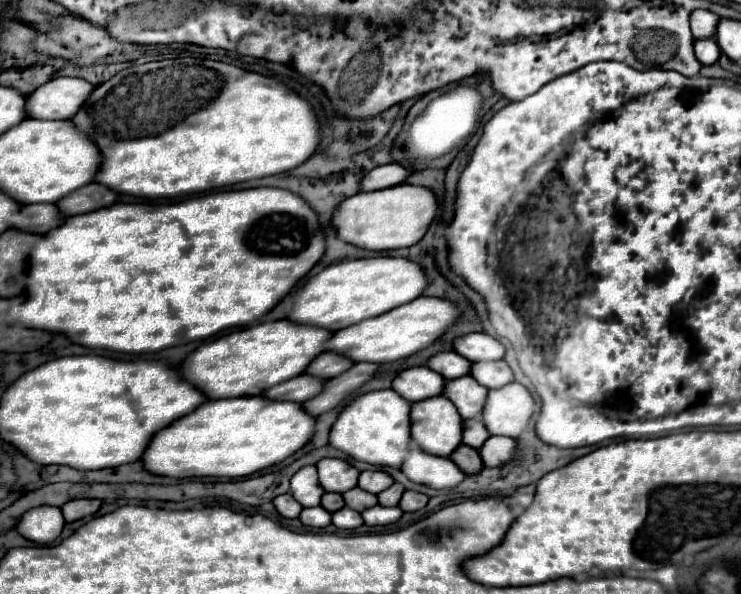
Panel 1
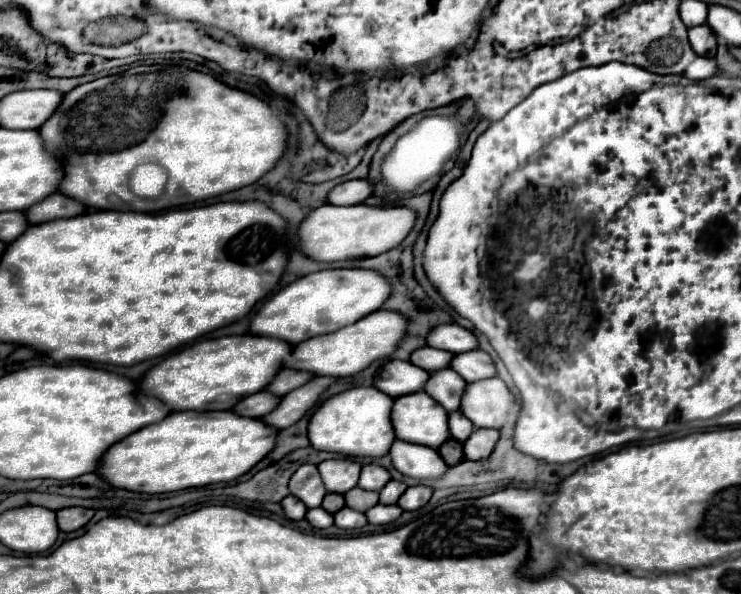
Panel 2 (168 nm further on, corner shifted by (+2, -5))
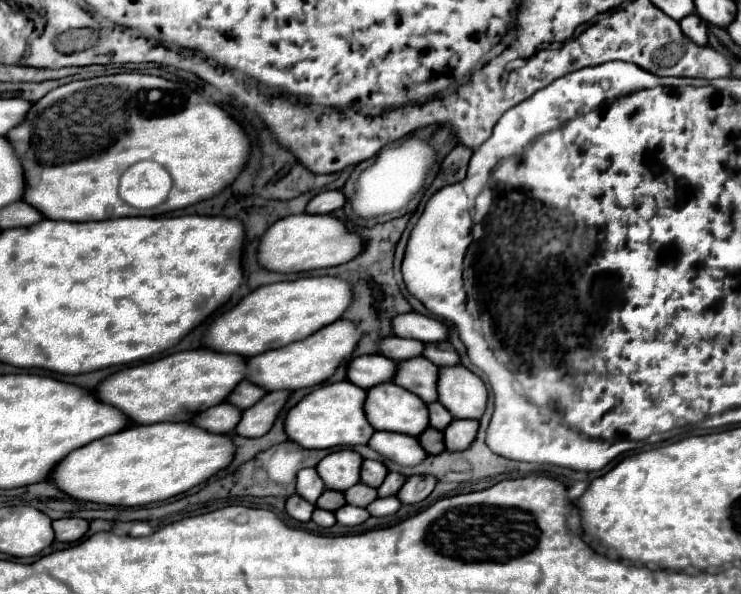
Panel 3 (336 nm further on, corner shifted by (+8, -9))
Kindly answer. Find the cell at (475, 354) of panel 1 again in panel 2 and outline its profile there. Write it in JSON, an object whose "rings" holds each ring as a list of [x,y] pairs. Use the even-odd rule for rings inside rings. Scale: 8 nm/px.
{"rings":[[[457,323],[435,327],[429,333],[427,343],[435,349],[443,349],[443,351],[451,351],[451,353],[467,353],[473,349],[479,349],[477,337],[469,329],[463,329]]]}

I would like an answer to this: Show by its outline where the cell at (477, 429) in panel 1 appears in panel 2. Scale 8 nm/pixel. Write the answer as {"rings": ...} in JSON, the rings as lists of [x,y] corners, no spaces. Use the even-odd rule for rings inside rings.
{"rings":[[[451,413],[449,415],[449,433],[451,437],[455,437],[457,441],[465,441],[465,437],[469,437],[469,433],[473,433],[473,423],[461,413]]]}

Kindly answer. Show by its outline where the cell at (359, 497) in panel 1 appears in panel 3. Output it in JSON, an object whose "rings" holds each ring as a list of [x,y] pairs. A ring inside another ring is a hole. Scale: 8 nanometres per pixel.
{"rings":[[[361,481],[355,483],[351,489],[345,491],[347,503],[357,505],[357,507],[367,507],[375,497],[377,497],[377,489],[371,487],[371,485],[365,485],[365,483],[361,483]]]}

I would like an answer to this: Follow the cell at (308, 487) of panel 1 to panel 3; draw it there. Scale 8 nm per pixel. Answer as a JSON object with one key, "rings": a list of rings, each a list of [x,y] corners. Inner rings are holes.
{"rings":[[[301,469],[297,473],[297,495],[305,497],[309,503],[315,503],[325,491],[325,485],[315,469]]]}

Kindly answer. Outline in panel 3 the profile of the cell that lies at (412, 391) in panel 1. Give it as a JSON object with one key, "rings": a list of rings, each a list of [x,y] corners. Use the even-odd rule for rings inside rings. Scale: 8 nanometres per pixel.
{"rings":[[[381,355],[371,357],[353,357],[347,365],[347,381],[369,389],[373,385],[391,381],[395,375],[395,363]]]}

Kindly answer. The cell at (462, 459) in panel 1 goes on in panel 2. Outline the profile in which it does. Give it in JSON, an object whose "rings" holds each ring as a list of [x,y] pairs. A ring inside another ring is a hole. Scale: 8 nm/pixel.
{"rings":[[[449,439],[447,443],[443,443],[441,449],[439,449],[439,453],[441,453],[441,457],[445,459],[445,463],[447,463],[449,467],[461,463],[463,457],[465,457],[465,455],[463,455],[463,445],[461,445],[457,439]]]}

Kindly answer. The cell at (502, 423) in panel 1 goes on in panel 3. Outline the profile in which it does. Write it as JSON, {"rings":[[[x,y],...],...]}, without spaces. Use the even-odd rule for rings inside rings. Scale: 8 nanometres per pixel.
{"rings":[[[463,365],[439,369],[439,401],[459,419],[481,419],[487,407],[485,383]]]}

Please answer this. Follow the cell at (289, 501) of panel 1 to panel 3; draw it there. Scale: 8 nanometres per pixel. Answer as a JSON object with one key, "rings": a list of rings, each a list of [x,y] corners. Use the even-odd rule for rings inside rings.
{"rings":[[[293,495],[287,499],[287,513],[297,521],[309,521],[313,511],[315,511],[315,505],[311,505],[309,501],[305,501],[299,495]]]}

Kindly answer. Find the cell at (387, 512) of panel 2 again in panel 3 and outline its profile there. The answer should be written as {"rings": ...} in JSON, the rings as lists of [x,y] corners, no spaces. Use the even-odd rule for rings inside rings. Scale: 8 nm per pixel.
{"rings":[[[377,497],[375,501],[371,501],[371,505],[367,505],[367,511],[373,517],[385,517],[385,515],[393,515],[399,509],[401,501],[397,497]]]}

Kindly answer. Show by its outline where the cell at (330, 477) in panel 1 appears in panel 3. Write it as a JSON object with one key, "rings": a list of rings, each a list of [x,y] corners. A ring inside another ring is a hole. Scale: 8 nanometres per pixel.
{"rings":[[[341,449],[323,457],[317,465],[317,471],[327,489],[345,491],[351,485],[359,483],[361,463],[363,463],[363,457],[357,451]]]}

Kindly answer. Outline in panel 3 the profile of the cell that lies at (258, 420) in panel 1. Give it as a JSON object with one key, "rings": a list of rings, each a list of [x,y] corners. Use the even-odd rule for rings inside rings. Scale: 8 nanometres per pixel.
{"rings":[[[155,423],[155,425],[133,425],[123,429],[123,433],[113,433],[111,437],[103,437],[85,445],[83,449],[75,449],[59,469],[55,469],[55,477],[51,477],[51,485],[61,489],[65,495],[91,501],[101,505],[119,505],[119,507],[141,507],[149,503],[159,503],[181,495],[195,485],[207,481],[219,469],[227,467],[235,455],[235,445],[225,435],[215,435],[203,431],[189,423]]]}

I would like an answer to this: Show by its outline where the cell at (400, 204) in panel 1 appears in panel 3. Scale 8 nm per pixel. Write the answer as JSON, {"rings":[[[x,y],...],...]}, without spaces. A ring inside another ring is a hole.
{"rings":[[[291,215],[273,223],[259,239],[257,261],[267,271],[301,273],[321,267],[335,267],[351,261],[363,249],[359,235],[349,233],[345,225],[331,215]]]}

